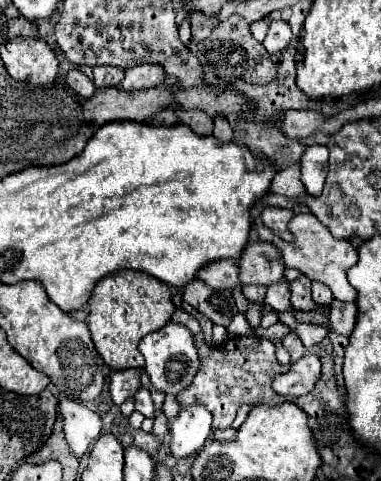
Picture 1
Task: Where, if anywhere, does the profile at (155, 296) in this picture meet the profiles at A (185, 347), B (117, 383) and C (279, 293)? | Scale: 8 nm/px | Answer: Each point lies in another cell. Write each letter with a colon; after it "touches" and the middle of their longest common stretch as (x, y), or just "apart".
A: touches (144, 336)
B: touches (126, 369)
C: apart

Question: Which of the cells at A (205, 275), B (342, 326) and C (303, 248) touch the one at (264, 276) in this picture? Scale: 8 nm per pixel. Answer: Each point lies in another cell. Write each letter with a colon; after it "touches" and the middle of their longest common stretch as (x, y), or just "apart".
A: touches (238, 274)
B: apart
C: touches (275, 245)

